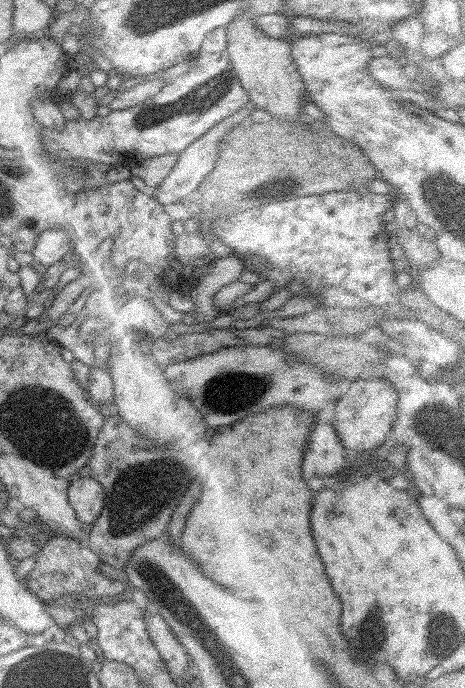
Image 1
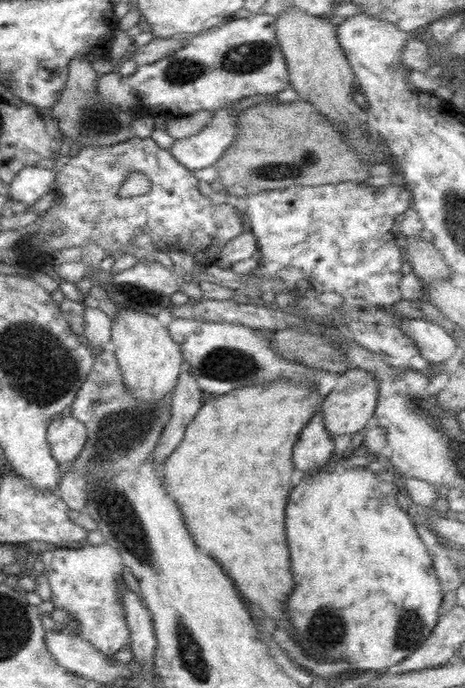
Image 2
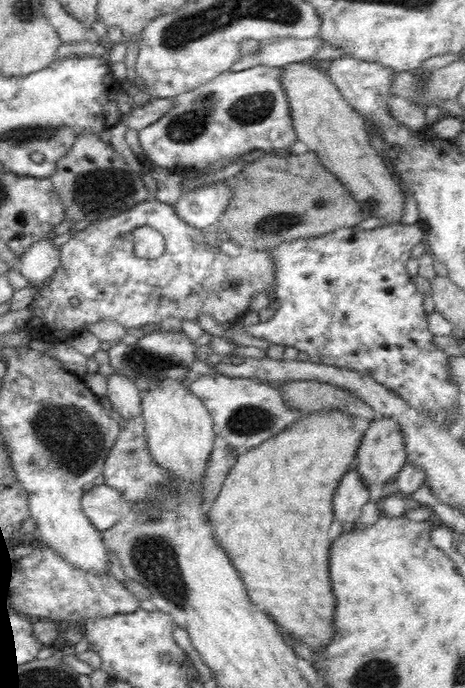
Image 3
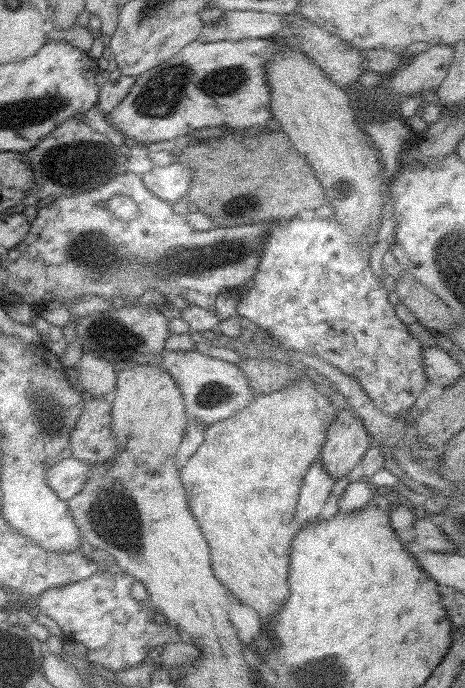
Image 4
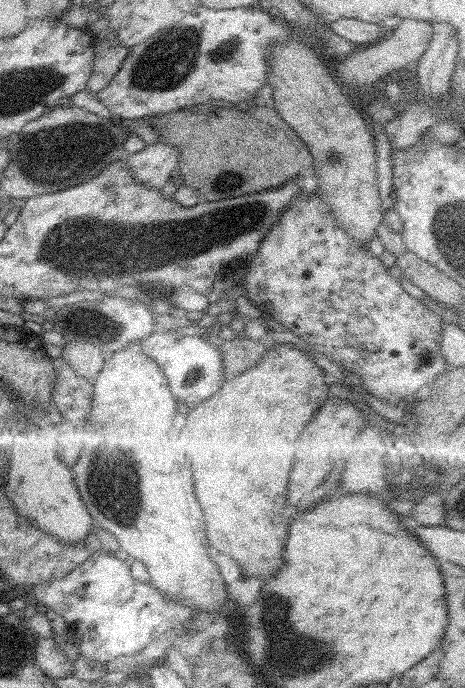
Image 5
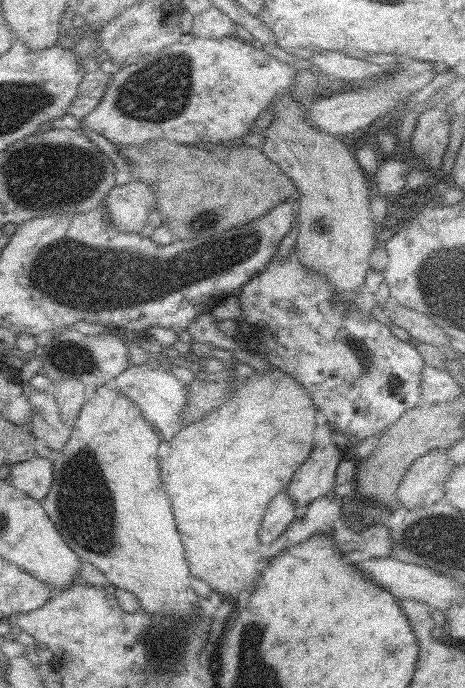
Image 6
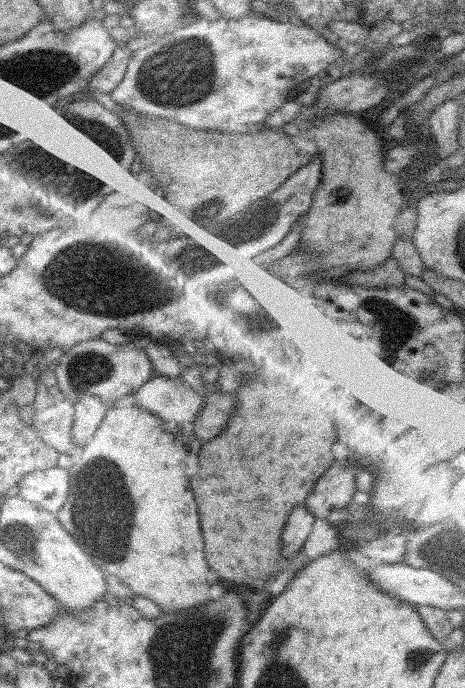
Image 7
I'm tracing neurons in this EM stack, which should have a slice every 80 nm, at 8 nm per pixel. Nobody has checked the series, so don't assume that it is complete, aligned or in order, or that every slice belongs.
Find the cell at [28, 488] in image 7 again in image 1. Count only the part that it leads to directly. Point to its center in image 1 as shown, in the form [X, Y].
[85, 497]

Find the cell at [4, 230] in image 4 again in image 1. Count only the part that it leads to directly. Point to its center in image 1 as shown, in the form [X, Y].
[50, 247]

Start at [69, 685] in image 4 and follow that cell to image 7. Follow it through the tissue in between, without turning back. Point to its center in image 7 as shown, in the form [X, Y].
[33, 683]

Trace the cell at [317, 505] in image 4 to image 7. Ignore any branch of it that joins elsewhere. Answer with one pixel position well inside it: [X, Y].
[297, 526]

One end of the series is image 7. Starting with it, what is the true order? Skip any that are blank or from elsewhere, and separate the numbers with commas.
7, 6, 5, 4, 3, 2, 1

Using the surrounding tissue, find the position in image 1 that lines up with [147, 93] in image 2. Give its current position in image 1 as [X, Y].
[121, 137]

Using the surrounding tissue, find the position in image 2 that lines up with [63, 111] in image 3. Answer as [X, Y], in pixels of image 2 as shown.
[62, 41]

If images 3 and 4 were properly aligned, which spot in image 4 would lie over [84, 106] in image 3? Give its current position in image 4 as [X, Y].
[64, 89]

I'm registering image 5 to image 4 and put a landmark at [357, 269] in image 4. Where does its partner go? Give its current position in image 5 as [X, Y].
[355, 238]

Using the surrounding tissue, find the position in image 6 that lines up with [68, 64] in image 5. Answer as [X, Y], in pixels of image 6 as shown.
[52, 85]

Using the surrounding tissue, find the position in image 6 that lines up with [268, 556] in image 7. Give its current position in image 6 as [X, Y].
[241, 553]

